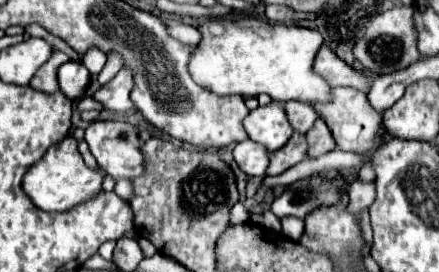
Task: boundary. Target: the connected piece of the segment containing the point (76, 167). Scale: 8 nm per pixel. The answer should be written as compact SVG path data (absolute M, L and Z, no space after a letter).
M64 138L62 142L54 144L30 170L26 172L22 180L24 192L30 196L30 200L44 212L68 212L94 196L102 192L104 172L98 172L94 168L88 168L78 152L74 138Z

